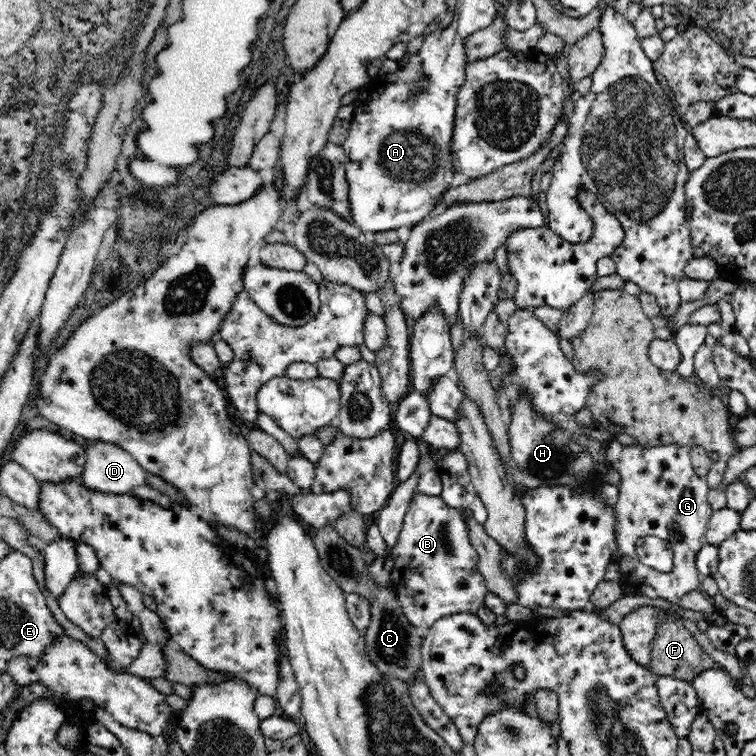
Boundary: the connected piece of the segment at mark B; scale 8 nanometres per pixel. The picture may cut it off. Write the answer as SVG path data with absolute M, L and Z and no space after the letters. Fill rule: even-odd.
M419 493L414 496L406 510L399 537L388 553L394 561L389 586L396 593L408 620L422 632L442 616L465 611L476 613L485 606L484 596L488 587L479 570L479 554L470 541L466 517L462 509L446 505L441 497Z

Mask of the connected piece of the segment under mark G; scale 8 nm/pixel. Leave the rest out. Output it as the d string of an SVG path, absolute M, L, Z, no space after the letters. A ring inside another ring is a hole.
M616 436L605 442L606 462L608 467L618 470L621 482L618 502L614 506L618 515L616 533L618 533L618 551L614 562L619 567L622 584L630 584L636 588L636 592L645 594L650 598L664 598L668 602L679 604L680 599L688 592L701 588L702 576L695 564L698 552L706 545L706 534L710 519L713 515L712 507L708 502L708 482L705 478L696 475L691 463L690 447L678 444L666 444L666 446L654 448L642 448L637 443L631 446L622 446ZM643 536L656 536L666 543L673 551L673 566L668 572L660 572L640 563L636 552L636 540Z

